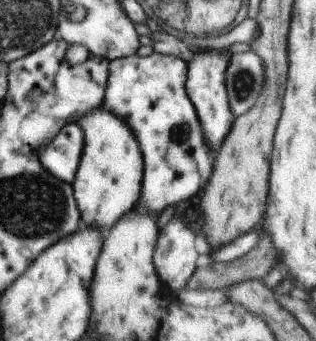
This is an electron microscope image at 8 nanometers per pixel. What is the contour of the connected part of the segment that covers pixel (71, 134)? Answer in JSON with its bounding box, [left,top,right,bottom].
[41,122,84,181]

